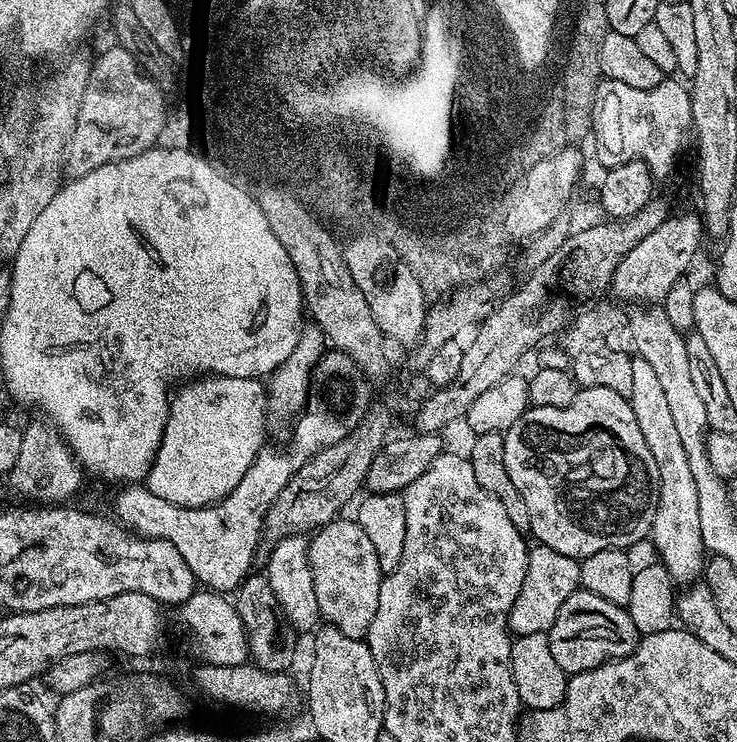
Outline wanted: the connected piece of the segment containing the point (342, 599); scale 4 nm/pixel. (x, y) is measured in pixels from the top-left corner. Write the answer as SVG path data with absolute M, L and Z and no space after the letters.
M334 519L323 528L315 529L308 544L308 561L321 617L331 627L342 630L342 634L364 640L370 622L374 622L374 610L378 610L382 573L378 554L374 554L374 544L366 538L366 530L362 530L355 519L344 519Z

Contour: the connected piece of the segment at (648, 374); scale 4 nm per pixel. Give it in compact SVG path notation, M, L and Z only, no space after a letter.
M642 358L633 359L634 390L631 394L634 418L638 418L638 426L642 430L642 438L646 438L646 446L650 446L650 455L654 457L654 463L658 465L658 506L654 514L650 541L656 547L659 563L663 564L672 579L676 582L692 582L704 571L706 563L706 549L702 540L701 523L698 516L698 491L695 486L694 477L690 472L689 459L686 458L685 447L682 446L681 436L673 421L673 414L669 411L669 403L666 402L665 390L662 390L658 373L654 366Z

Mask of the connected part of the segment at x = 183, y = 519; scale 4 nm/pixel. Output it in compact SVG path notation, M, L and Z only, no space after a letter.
M337 350L325 351L312 371L308 401L295 417L296 425L292 428L292 441L288 448L261 448L250 470L242 474L242 482L234 486L230 495L207 508L183 508L174 502L163 502L161 506L152 502L144 512L145 518L152 520L152 528L143 529L144 537L170 542L170 546L186 558L186 566L190 566L205 589L221 594L235 593L253 569L252 559L264 535L264 519L278 494L282 494L286 482L290 482L290 478L315 452L331 444L340 444L342 438L352 433L352 427L357 423L352 412L359 413L365 407L364 399L370 394L367 381L357 372L356 364L348 354Z

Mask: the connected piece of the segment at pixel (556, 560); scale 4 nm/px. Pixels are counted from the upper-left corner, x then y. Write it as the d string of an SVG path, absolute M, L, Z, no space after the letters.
M537 543L528 553L528 569L522 582L522 590L518 590L518 598L508 615L508 627L516 636L549 632L554 626L554 618L558 618L558 610L562 610L562 602L570 598L580 588L580 561L566 554L558 554L558 550L550 550L550 546Z

